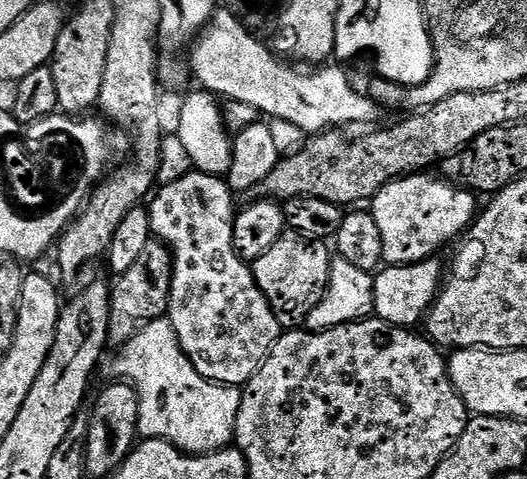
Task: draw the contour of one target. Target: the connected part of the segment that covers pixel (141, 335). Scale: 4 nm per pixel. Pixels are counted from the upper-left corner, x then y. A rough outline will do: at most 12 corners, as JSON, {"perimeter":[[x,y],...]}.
{"perimeter":[[170,319],[116,352],[140,437],[196,456],[234,441],[240,389],[206,380]]}

